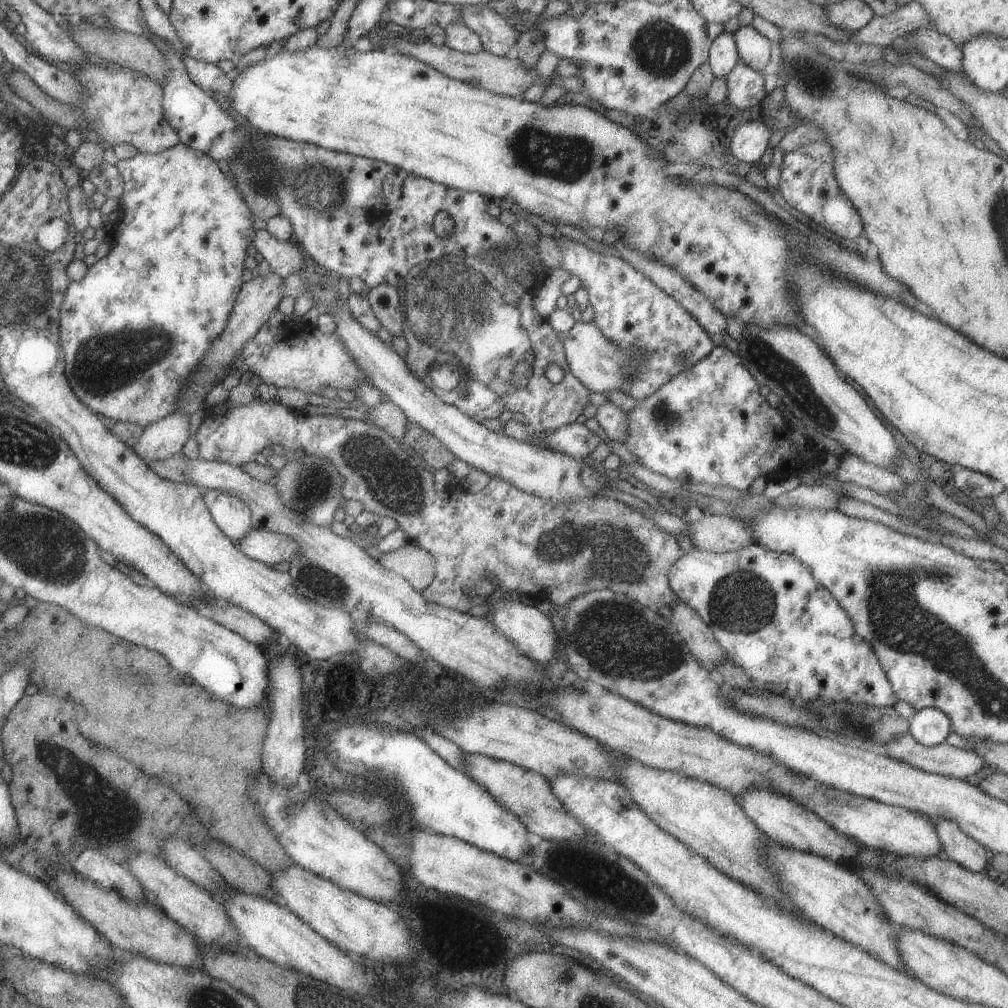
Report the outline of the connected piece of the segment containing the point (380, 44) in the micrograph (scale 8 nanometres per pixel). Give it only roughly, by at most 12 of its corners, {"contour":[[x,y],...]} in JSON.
{"contour":[[371,36],[373,48],[419,60],[459,82],[521,98],[535,72],[487,50]]}

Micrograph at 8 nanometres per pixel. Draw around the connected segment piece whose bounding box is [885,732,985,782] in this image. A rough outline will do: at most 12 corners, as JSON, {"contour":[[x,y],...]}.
{"contour":[[909,732],[889,742],[885,754],[927,774],[961,782],[985,760],[945,742],[933,748]]}

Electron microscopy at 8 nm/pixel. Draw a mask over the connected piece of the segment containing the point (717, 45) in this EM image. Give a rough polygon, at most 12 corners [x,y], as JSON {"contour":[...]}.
{"contour":[[721,32],[709,48],[715,78],[739,62],[733,34]]}

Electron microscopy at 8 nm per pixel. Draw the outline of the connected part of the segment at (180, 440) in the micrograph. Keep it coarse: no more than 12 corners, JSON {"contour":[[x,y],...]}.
{"contour":[[185,414],[145,426],[131,446],[143,464],[177,456],[189,436]]}

